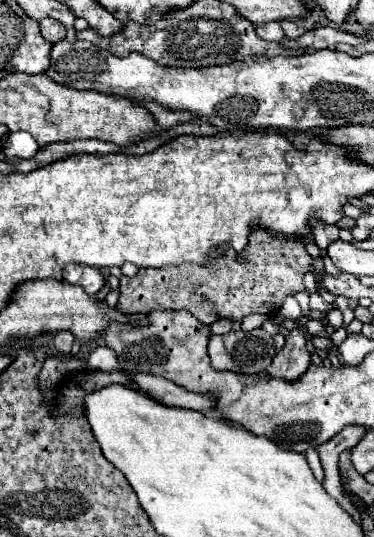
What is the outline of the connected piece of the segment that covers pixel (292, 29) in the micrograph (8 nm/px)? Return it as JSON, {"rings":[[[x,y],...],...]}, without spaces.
{"rings":[[[282,21],[282,23],[280,23],[280,27],[282,27],[284,35],[286,35],[286,37],[290,37],[290,39],[296,39],[296,37],[300,37],[300,35],[306,31],[304,27],[298,27],[294,21]]]}

